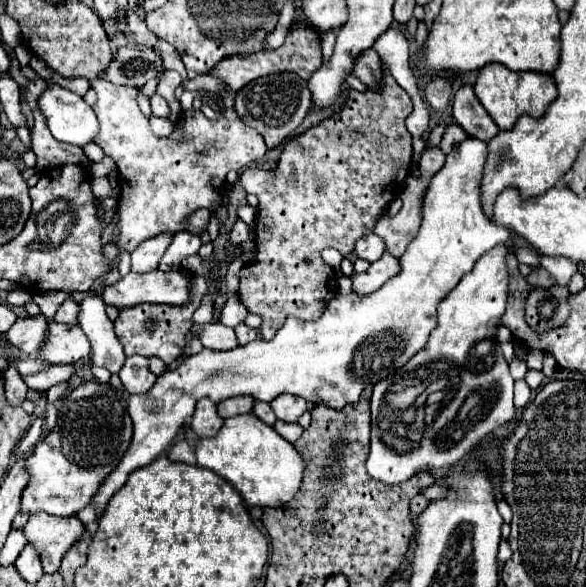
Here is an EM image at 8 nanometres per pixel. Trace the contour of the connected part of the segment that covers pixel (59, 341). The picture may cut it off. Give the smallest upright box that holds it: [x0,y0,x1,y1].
[39,322,89,364]

